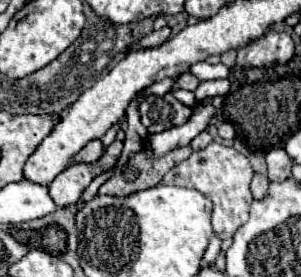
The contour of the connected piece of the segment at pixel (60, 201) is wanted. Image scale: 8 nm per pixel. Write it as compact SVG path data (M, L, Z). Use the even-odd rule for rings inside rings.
M113 141L105 155L91 163L91 165L85 165L85 163L73 163L69 165L65 171L61 171L55 181L49 185L49 195L51 199L59 205L59 207L67 207L67 205L75 205L77 199L81 197L81 193L85 191L85 187L97 177L101 175L103 171L107 171L109 167L115 165L117 157L121 155L121 149L123 149L123 143L121 141Z

